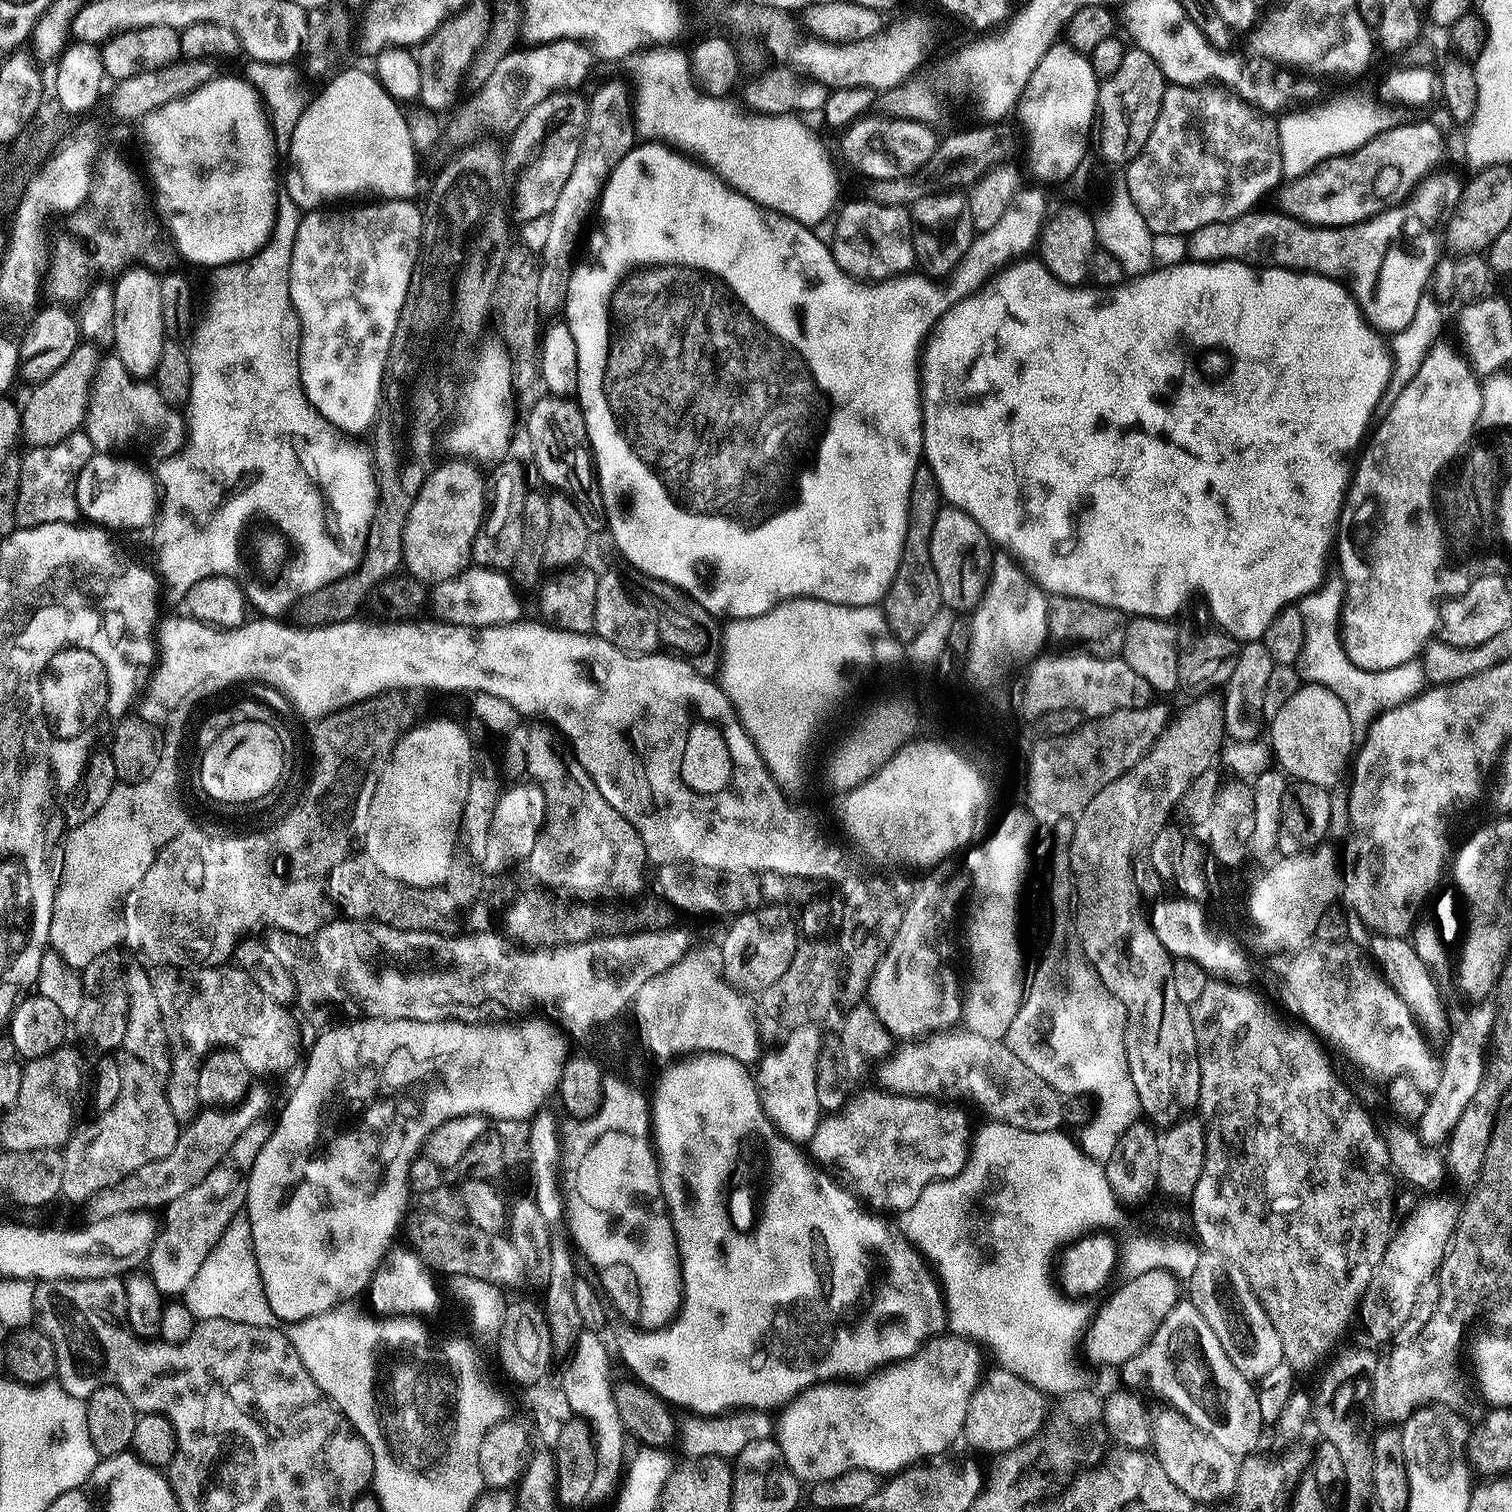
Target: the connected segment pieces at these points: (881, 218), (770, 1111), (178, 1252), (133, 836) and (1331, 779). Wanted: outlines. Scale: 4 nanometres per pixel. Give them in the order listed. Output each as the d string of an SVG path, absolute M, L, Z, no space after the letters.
M852 200L835 213L836 233L830 239L832 257L843 272L858 280L875 282L901 275L917 263L914 221L906 207L875 204L872 200Z
M809 1026L791 1032L773 1047L776 1048L773 1052L763 1053L759 1061L760 1069L754 1072L760 1105L764 1108L768 1121L780 1131L780 1135L797 1146L807 1145L822 1119L816 1085L816 1071L820 1065L822 1049L820 1032L816 1028L819 1027Z
M268 1122L251 1124L247 1130L230 1146L228 1156L202 1178L197 1188L191 1188L182 1198L174 1198L172 1204L163 1209L162 1227L159 1229L155 1242L147 1253L147 1275L151 1276L154 1286L161 1297L176 1298L190 1286L194 1274L198 1274L198 1266L206 1260L206 1254L214 1250L218 1238L230 1226L235 1216L241 1215L248 1202L248 1183L250 1170L254 1170L254 1158L266 1146L273 1125Z
M144 781L138 784L117 783L116 788L110 790L110 798L106 798L106 802L102 802L102 810L98 810L98 814L94 814L94 818L75 825L75 827L67 833L66 839L62 844L64 850L64 867L58 876L58 887L56 889L56 897L54 898L54 910L52 911L48 943L50 948L65 959L70 967L83 970L90 962L94 962L94 958L98 958L107 952L112 952L113 949L115 949L115 944L119 942L120 903L122 903L127 896L131 897L136 889L139 888L140 880L143 878L144 872L152 865L152 861L155 860L157 853L161 849L158 847L158 842L161 842L160 838L162 838L162 836L158 836L158 806L162 806L162 804L158 804L160 796L162 796L162 792L160 792L154 784L145 784Z
M1307 682L1301 683L1297 692L1278 710L1276 717L1270 722L1272 724L1272 738L1270 738L1271 751L1279 767L1283 769L1289 777L1305 784L1317 784L1326 789L1331 789L1332 784L1340 780L1339 772L1344 767L1349 767L1350 761L1354 756L1354 744L1352 748L1352 723L1350 714L1346 714L1346 706L1334 690L1326 690L1326 686L1318 686Z

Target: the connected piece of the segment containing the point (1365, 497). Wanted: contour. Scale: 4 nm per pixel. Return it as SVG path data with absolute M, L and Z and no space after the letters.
M1436 342L1430 348L1418 374L1410 379L1409 384L1398 394L1398 398L1379 417L1380 425L1378 425L1378 420L1375 427L1371 429L1366 440L1366 447L1355 461L1348 494L1344 497L1344 508L1340 511L1338 531L1334 536L1334 556L1335 559L1336 556L1340 559L1338 572L1344 578L1344 605L1340 611L1340 641L1344 643L1346 654L1354 662L1354 666L1362 670L1381 672L1413 663L1428 647L1440 622L1442 604L1439 599L1436 601L1436 591L1439 590L1440 580L1442 580L1442 574L1436 569L1436 560L1440 560L1440 532L1436 532L1436 520L1432 520L1432 508L1428 508L1428 488L1438 487L1436 468L1440 468L1440 464L1444 464L1444 460L1448 460L1448 456L1452 456L1456 448L1460 448L1460 440L1464 440L1464 436L1474 436L1480 423L1480 411L1482 410L1481 381L1471 363L1459 351L1457 352L1450 345L1442 344L1442 342Z

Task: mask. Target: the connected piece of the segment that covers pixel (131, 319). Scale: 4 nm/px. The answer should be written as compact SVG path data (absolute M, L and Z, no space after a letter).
M133 266L117 275L112 288L114 298L115 359L126 366L126 370L137 378L155 377L158 358L166 342L162 322L162 290L160 276L143 266Z

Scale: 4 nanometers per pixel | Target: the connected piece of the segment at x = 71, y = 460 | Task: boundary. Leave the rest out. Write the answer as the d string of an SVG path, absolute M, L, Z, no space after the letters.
M81 430L62 438L62 442L54 442L41 448L29 447L27 451L28 453L23 453L20 462L20 481L16 487L16 524L21 528L34 528L51 524L77 523L81 519L82 511L75 498L76 479L94 453L88 435Z

